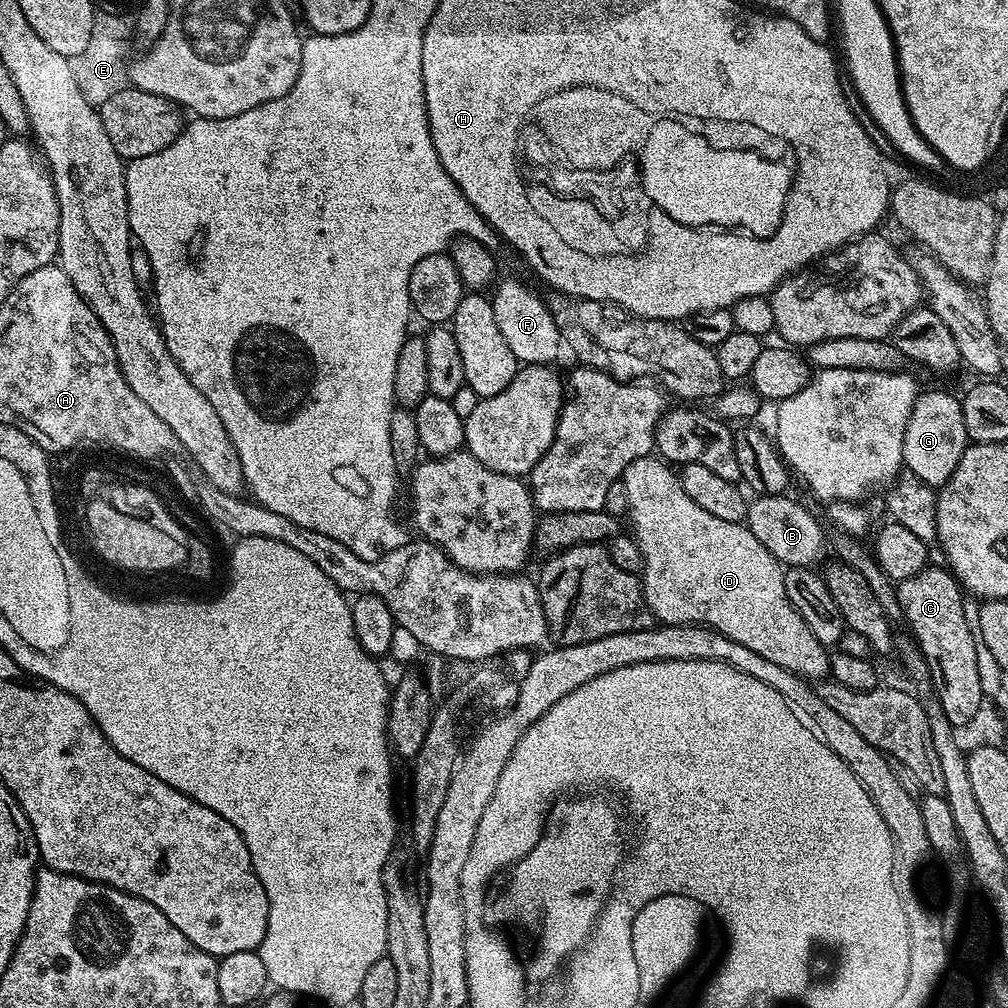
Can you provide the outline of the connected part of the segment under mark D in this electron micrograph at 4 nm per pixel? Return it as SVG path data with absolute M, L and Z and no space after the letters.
M649 454L630 462L622 477L626 495L630 497L627 515L627 519L632 520L630 532L644 559L644 601L653 617L664 626L703 624L734 642L742 642L746 650L762 654L762 658L782 666L782 670L790 670L803 680L823 681L829 675L829 649L818 642L818 638L814 638L814 630L810 630L806 618L802 618L790 598L786 598L786 582L781 563L743 523L725 522L723 518L714 518L714 514L702 510L702 506L698 506L698 502L694 502L694 498L682 490L679 475L671 470L663 459Z

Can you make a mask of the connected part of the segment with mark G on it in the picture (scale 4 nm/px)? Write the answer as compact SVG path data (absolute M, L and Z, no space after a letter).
M921 391L906 422L906 434L902 442L903 467L935 490L943 488L944 483L952 477L970 443L960 401L959 395L951 396L948 392Z

